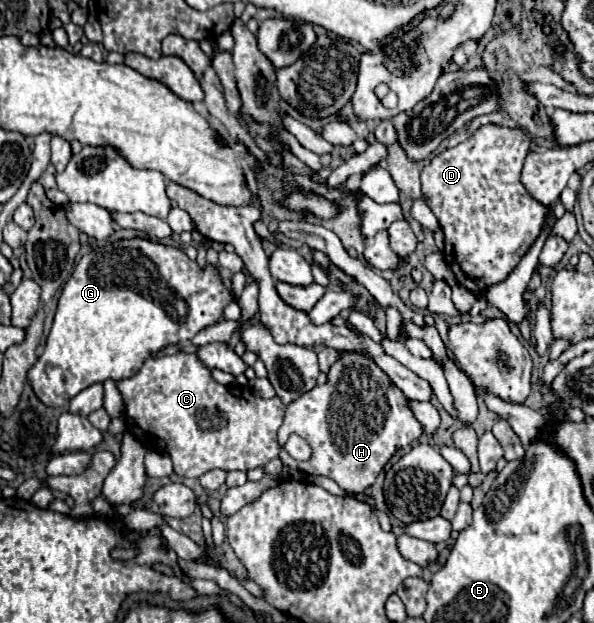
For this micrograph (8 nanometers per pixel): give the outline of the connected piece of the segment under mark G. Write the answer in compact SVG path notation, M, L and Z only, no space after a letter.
M134 237L112 241L80 259L72 277L62 289L54 325L44 353L28 371L28 381L36 397L48 407L64 407L82 389L104 383L106 379L122 381L140 371L146 359L154 357L168 345L188 343L198 331L224 321L224 309L230 305L230 291L224 287L214 265L198 267L182 249L158 241Z

